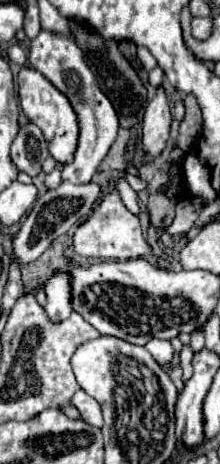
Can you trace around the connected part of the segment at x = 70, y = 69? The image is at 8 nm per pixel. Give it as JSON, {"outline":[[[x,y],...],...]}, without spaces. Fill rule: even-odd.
{"outline":[[[41,31],[33,41],[29,49],[29,63],[33,69],[43,73],[69,101],[77,115],[79,123],[79,143],[77,151],[71,163],[63,165],[63,179],[71,183],[89,183],[95,171],[99,169],[101,161],[105,159],[109,147],[117,139],[119,133],[119,117],[115,115],[115,109],[111,107],[111,101],[107,95],[103,95],[93,71],[89,69],[85,55],[81,47],[71,39],[63,37],[51,31]]]}

